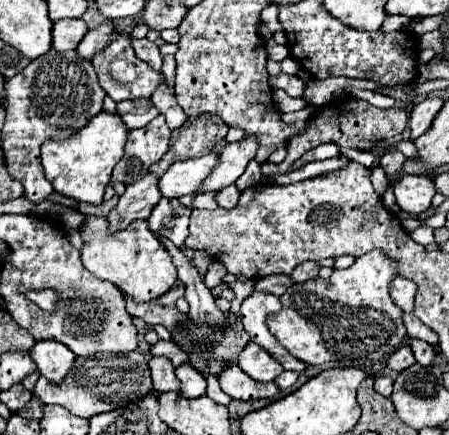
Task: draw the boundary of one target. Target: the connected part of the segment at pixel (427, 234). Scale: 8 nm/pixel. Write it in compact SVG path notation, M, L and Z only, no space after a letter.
M421 226L421 228L413 230L409 236L411 236L415 242L423 244L423 246L427 246L427 244L431 244L431 242L433 242L433 230L431 230L431 228L427 228L427 226Z

